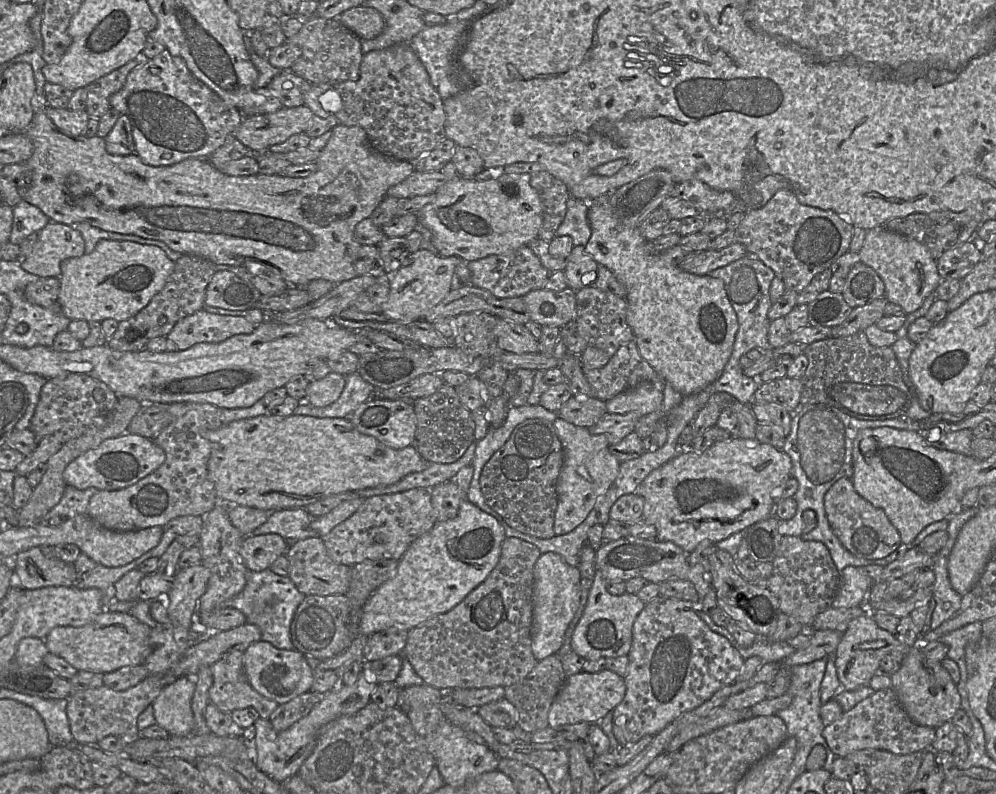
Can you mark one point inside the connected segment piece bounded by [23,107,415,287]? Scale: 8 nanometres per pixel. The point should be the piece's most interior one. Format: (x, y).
(303, 226)

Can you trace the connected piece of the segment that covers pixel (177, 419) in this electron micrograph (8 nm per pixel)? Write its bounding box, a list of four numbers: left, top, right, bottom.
[87,402,228,531]

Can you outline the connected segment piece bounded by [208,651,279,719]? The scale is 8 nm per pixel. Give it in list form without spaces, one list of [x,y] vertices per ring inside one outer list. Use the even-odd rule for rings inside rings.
[[[233,651],[210,666],[213,675],[213,684],[209,688],[209,703],[219,710],[231,713],[234,710],[252,707],[263,719],[268,719],[279,705],[255,691],[249,684],[243,667],[243,652]]]

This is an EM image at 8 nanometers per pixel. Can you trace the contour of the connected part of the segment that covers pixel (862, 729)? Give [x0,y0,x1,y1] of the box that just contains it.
[822,688,936,758]

